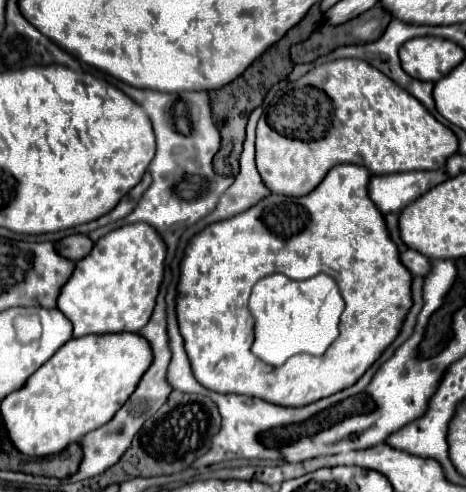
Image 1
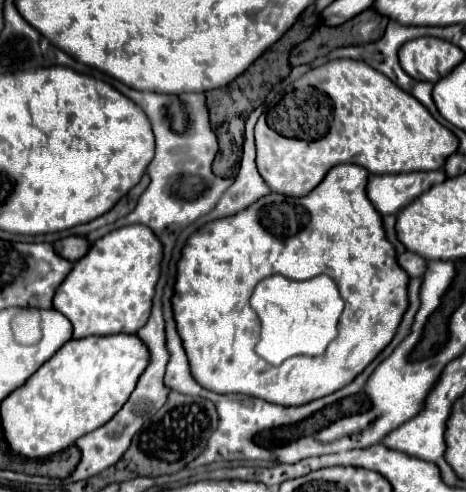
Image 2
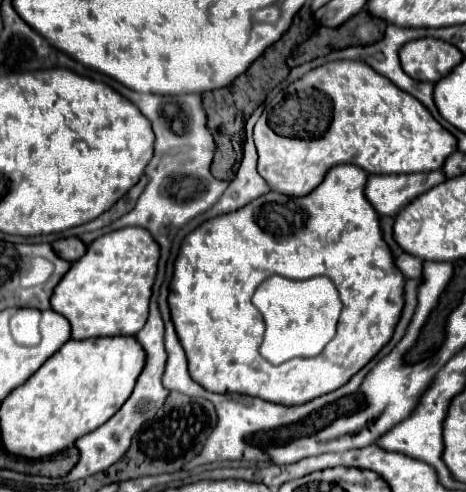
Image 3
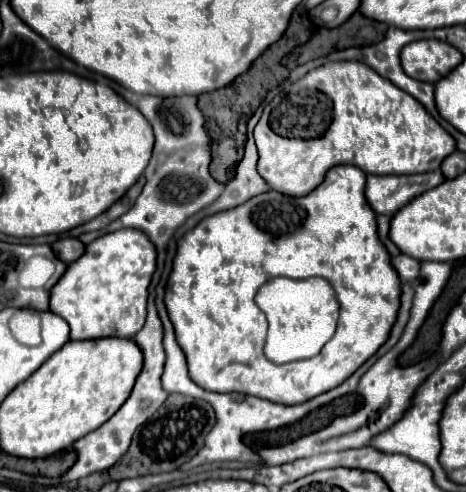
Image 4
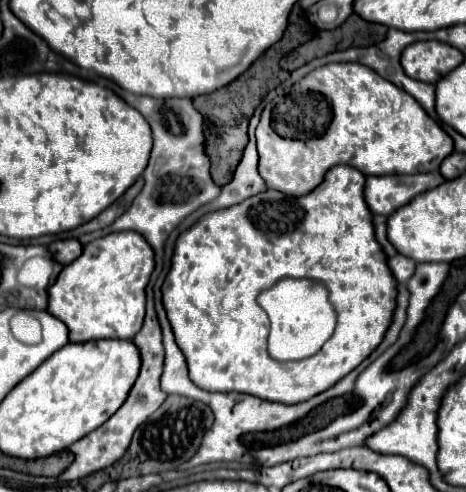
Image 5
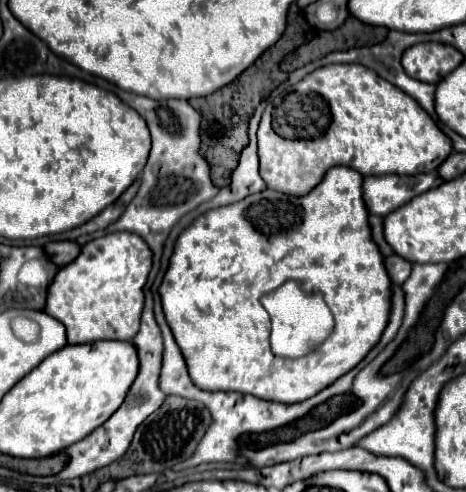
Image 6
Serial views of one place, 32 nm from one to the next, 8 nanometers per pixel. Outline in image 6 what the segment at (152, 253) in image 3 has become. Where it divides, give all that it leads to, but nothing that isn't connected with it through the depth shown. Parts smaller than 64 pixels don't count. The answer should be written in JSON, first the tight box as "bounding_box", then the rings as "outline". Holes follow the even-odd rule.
{"bounding_box":[46,232,152,344],"outline":[[[114,232],[88,242],[80,256],[60,268],[48,288],[46,312],[60,320],[68,332],[68,344],[96,340],[132,340],[140,328],[144,308],[144,284],[152,270],[152,250],[134,232]]]}

